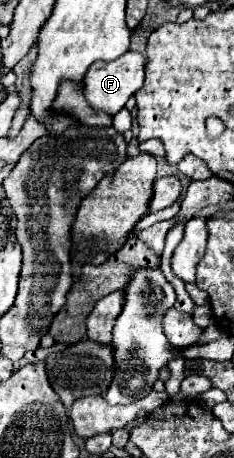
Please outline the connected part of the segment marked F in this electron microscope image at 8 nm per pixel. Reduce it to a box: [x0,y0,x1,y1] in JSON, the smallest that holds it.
[85,52,145,114]

